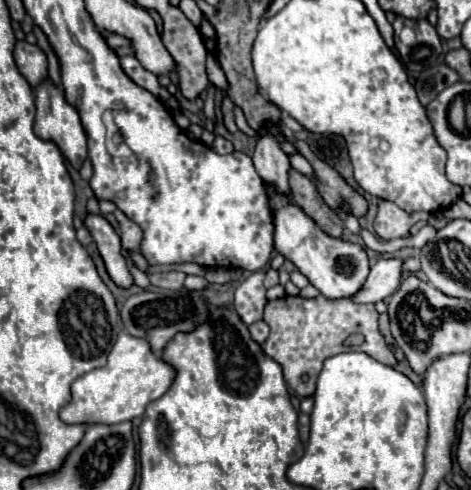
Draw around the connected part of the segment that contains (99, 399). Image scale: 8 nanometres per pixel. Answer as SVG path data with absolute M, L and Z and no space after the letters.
M120 332L114 348L110 350L104 368L96 368L80 376L72 390L72 400L60 408L60 420L64 424L118 424L142 416L146 404L158 400L174 380L174 368L152 354L146 340L138 340L128 332Z

